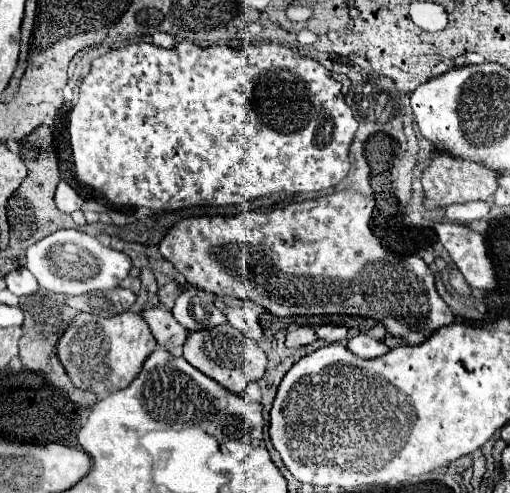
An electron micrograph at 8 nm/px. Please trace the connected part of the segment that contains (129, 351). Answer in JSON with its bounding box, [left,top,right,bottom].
[58,311,156,397]

